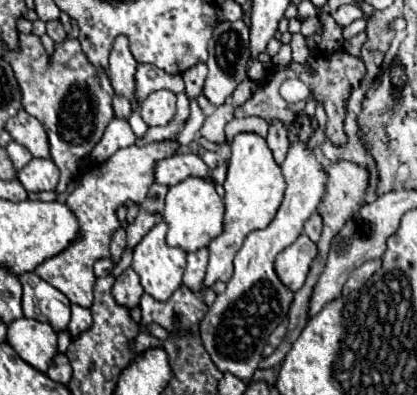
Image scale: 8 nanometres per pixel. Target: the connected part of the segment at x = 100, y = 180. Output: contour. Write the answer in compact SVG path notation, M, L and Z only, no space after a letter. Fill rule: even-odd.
M157 141L145 147L131 145L125 149L119 149L103 163L91 163L85 167L79 175L77 187L69 193L65 205L71 209L71 213L79 221L79 237L69 243L67 249L63 249L59 255L45 259L41 265L37 265L35 273L51 283L55 289L59 289L71 303L89 307L93 303L93 263L97 259L109 257L109 241L115 229L121 227L115 211L119 205L123 205L127 199L145 199L149 185L153 185L153 161L159 161L161 157L169 157L169 153L177 153L179 145L173 141Z

